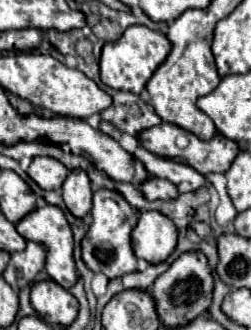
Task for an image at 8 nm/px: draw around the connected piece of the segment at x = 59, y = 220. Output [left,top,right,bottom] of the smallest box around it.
[17,204,79,290]

